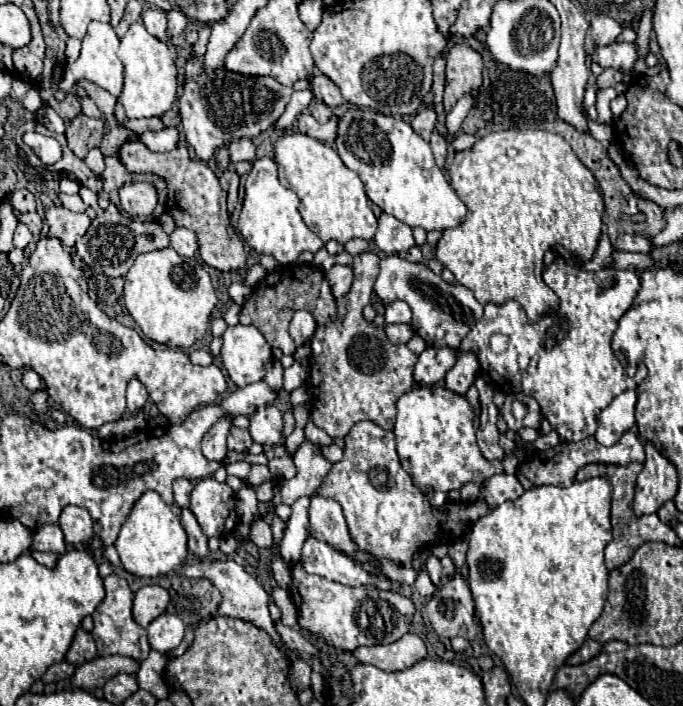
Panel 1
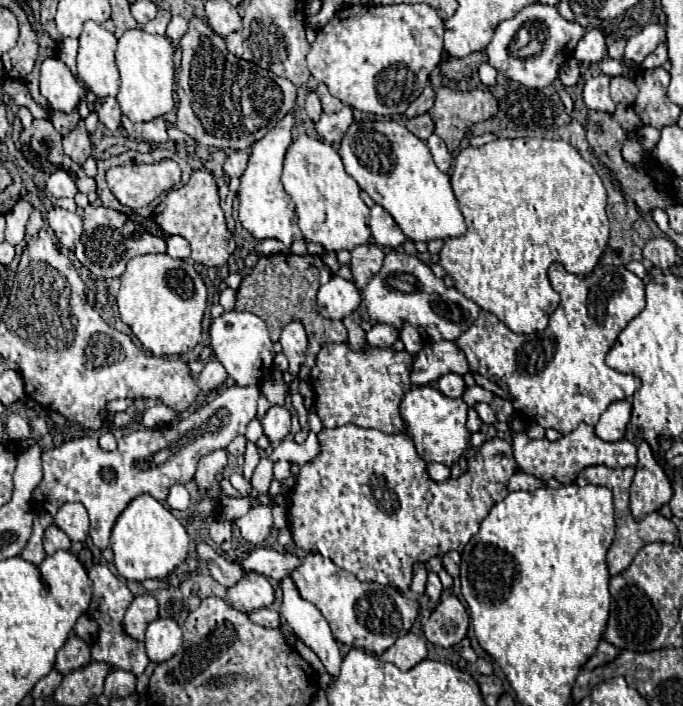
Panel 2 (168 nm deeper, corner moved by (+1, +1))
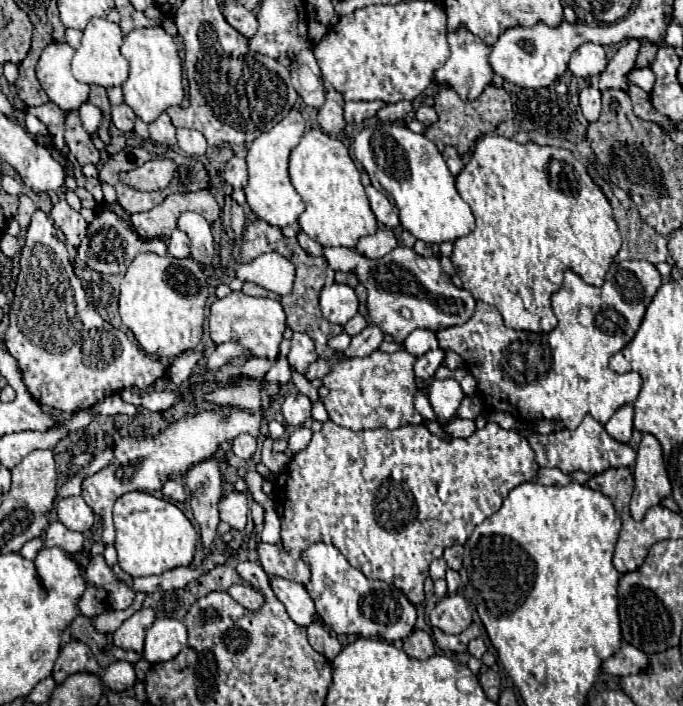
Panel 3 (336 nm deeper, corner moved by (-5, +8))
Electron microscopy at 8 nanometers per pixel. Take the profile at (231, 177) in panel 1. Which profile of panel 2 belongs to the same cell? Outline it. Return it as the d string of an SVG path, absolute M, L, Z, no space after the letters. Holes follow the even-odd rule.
M220 181L220 205L226 213L226 221L228 221L228 229L234 231L234 219L232 219L232 201L234 201L234 193L230 191L230 187L226 183Z

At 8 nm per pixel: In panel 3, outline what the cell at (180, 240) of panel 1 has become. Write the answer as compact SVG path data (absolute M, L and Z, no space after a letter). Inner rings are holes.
M178 228L168 238L168 254L174 258L188 258L190 256L190 240Z

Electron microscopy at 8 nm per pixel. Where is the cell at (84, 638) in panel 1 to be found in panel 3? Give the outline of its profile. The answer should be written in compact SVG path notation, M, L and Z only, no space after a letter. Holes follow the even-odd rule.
M68 642L64 644L64 648L60 650L60 656L54 664L54 672L52 678L62 684L68 676L78 674L78 672L88 672L88 674L100 674L100 666L94 660L90 648L82 642Z

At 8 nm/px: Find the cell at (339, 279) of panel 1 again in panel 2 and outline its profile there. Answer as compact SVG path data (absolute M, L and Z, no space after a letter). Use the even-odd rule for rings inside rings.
M334 275L326 285L318 289L318 309L322 317L344 319L358 309L362 297L352 281Z

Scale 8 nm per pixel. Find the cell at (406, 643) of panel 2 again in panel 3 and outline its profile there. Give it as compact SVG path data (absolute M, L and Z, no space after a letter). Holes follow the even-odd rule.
M414 630L406 640L404 640L404 652L410 658L418 658L418 660L426 660L430 656L434 656L434 642L430 638L428 632L424 630Z

